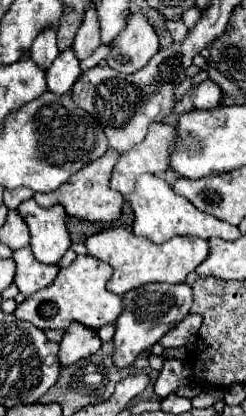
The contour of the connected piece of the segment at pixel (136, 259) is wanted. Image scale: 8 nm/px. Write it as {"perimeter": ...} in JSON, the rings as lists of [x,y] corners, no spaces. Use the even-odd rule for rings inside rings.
{"perimeter":[[[118,226],[118,228],[106,228],[98,234],[92,234],[84,240],[88,254],[110,264],[114,268],[112,278],[108,280],[108,290],[114,294],[126,294],[132,288],[138,288],[148,282],[168,282],[168,284],[180,284],[186,280],[188,272],[192,272],[206,256],[208,256],[208,242],[202,238],[188,238],[188,236],[176,236],[164,244],[154,244],[150,240],[144,240],[142,236],[136,236],[134,232]]]}

